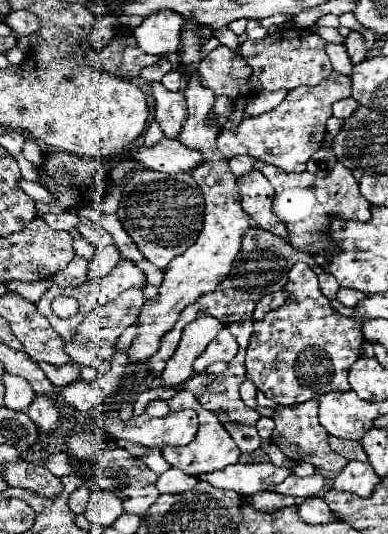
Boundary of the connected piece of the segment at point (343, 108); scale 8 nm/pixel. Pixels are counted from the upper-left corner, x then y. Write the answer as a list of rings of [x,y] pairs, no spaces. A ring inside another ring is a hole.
[[[348,97],[348,99],[340,99],[338,103],[334,103],[334,117],[340,117],[340,119],[346,119],[346,117],[350,117],[352,113],[354,113],[354,109],[358,107],[358,103],[352,99],[352,97]]]

